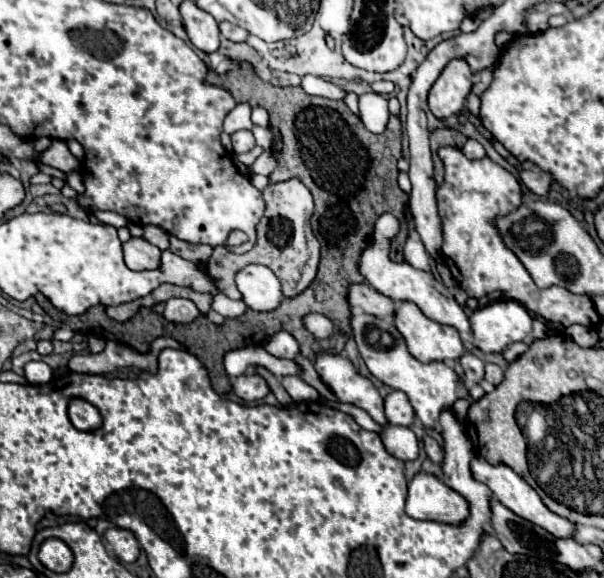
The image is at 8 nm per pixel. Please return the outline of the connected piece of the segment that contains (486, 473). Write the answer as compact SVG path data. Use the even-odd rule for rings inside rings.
M474 457L474 459L472 459L472 475L474 475L476 481L488 485L490 491L492 491L492 495L494 495L502 505L506 505L510 511L514 511L516 515L520 515L522 519L526 519L526 521L530 521L530 523L534 523L534 525L546 529L548 533L552 533L554 537L560 537L560 539L568 539L568 537L574 537L574 535L576 535L574 523L570 523L568 519L564 519L564 517L560 517L560 515L552 513L552 511L542 503L542 499L538 497L538 493L536 493L518 473L514 473L508 465L490 465L484 457Z

